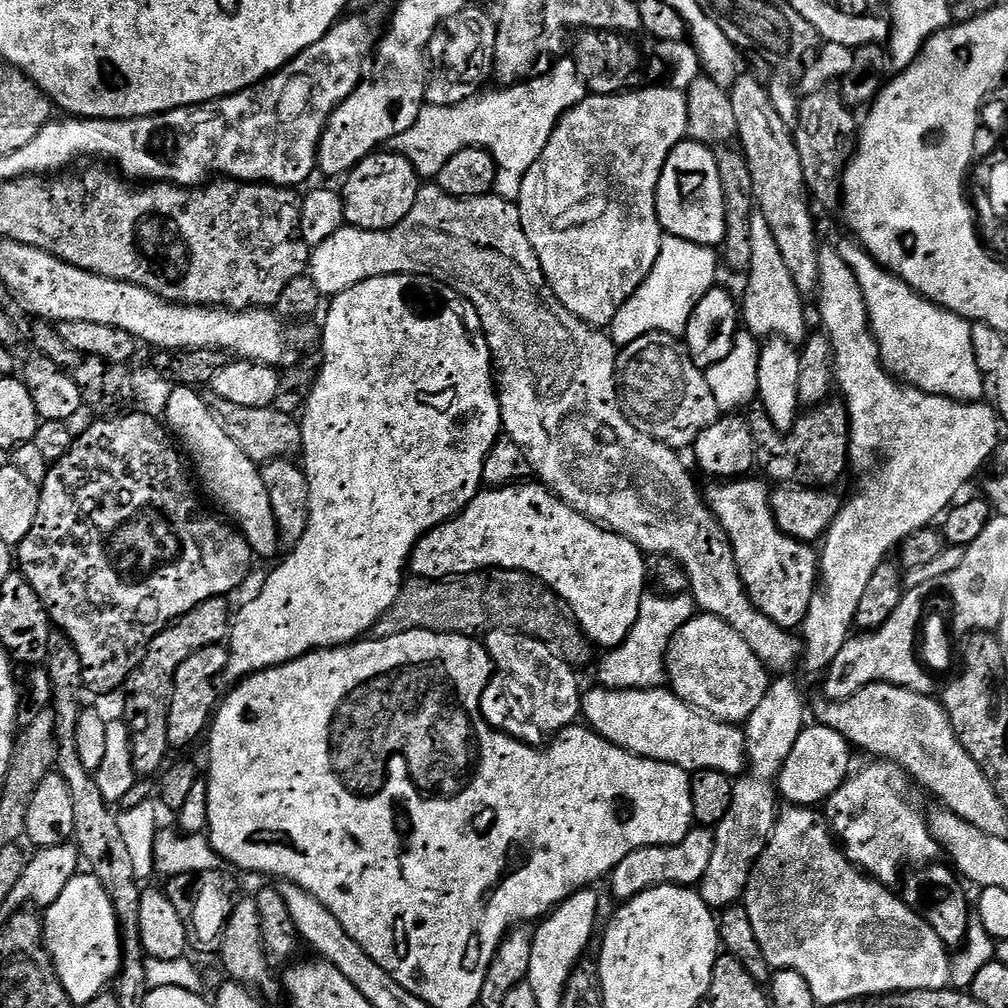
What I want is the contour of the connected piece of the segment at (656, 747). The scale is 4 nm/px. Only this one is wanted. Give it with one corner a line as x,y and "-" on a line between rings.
595,686
583,693
582,716
587,727
602,738
606,738
614,746
632,752
636,756
644,756
648,760
657,760
678,766
689,774
702,770
718,770
727,776
737,777
745,771
743,727
728,724
724,720
716,720
712,716
696,711
685,700
679,700
675,692
667,687
662,688
606,688

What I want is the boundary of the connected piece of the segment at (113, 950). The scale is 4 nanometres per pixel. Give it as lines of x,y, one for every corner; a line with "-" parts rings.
95,874
87,875
70,878
61,896
42,916
44,944
69,1000
76,1006
87,1006
120,974
120,919
110,902
110,894
106,894
106,886
102,886

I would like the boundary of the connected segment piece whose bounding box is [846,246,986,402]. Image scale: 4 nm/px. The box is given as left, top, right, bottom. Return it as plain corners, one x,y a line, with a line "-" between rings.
856,246
846,259
854,278
858,278
858,286
862,286
862,298
866,302
868,321
880,351
880,360
885,368
897,380
921,388
923,392
933,392
936,396
949,396
961,402
976,402
984,392
985,373
978,370
978,362
974,362
974,342
972,341
972,324
963,316
941,308
932,300
927,300
919,292
913,290
906,281
876,263
876,259
865,252
863,247

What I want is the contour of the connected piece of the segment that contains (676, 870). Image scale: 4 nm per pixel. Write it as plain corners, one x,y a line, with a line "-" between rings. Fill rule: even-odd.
696,826
686,834
686,838
677,844
666,846
646,846
642,850
634,850
634,854
626,854
618,866
610,873
610,891
617,901
623,902
642,894
659,884
679,884
696,886
706,874
706,866
710,864
713,833
707,827

